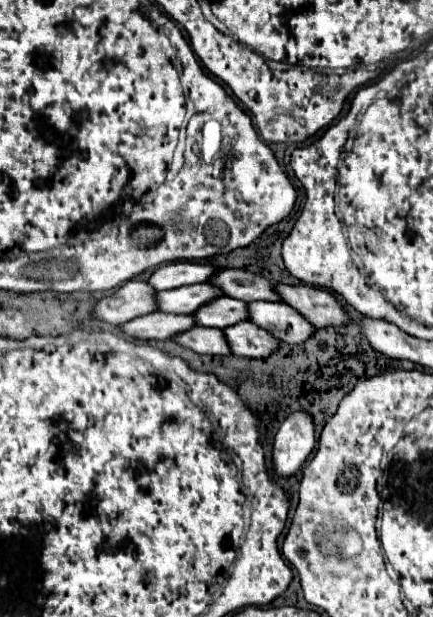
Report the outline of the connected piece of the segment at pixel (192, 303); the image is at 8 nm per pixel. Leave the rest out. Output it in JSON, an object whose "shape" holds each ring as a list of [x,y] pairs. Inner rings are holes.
{"shape":[[[186,285],[182,289],[156,291],[156,309],[162,313],[194,313],[200,305],[208,303],[212,297],[220,297],[220,289],[204,285]]]}

